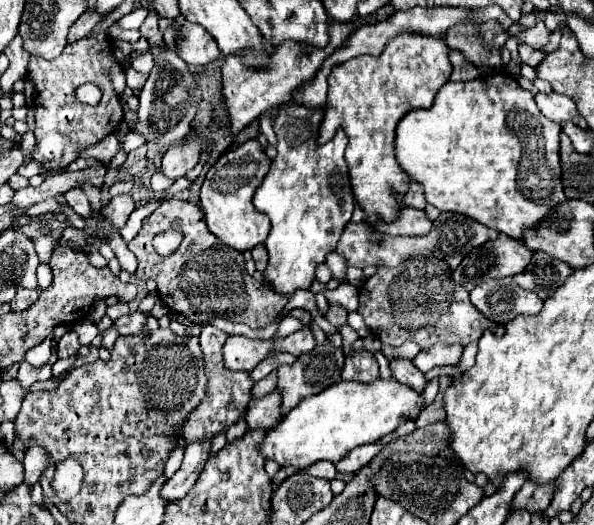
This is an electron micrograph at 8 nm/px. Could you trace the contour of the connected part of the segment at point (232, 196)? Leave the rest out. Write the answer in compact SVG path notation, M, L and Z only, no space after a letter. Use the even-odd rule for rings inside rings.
M245 141L225 151L219 161L207 171L201 187L201 207L209 231L225 245L237 251L251 251L255 245L265 243L271 223L269 217L253 207L253 193L263 183L271 167L271 159L265 155L259 141Z

